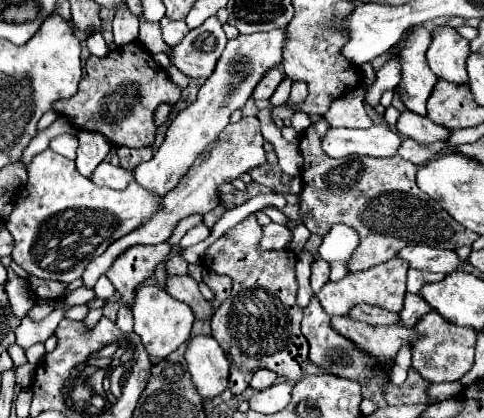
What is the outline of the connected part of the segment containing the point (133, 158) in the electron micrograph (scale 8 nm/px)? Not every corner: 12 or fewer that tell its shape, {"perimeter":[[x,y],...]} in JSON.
{"perimeter":[[116,149],[120,165],[134,169],[136,165],[150,161],[154,149]]}

